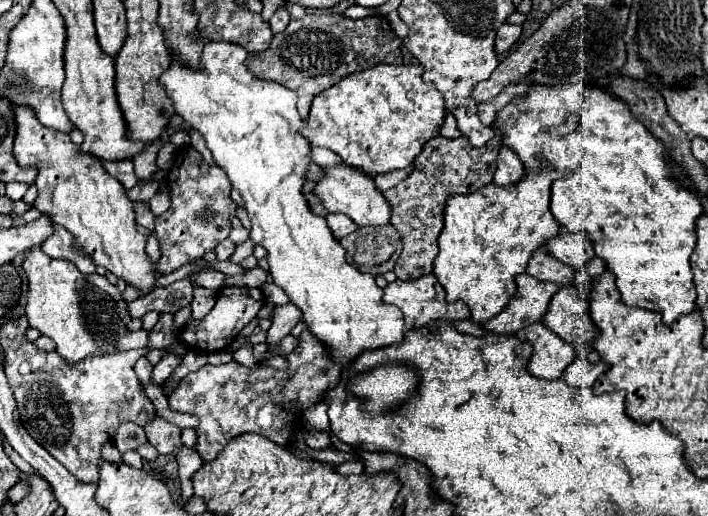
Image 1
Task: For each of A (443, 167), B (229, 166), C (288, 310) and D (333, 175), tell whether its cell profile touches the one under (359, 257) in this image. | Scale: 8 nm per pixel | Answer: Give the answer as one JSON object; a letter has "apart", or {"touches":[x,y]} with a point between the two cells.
{"A":{"touches":[401,242]},"B":{"touches":[350,263]},"C":"apart","D":{"touches":[373,224]}}

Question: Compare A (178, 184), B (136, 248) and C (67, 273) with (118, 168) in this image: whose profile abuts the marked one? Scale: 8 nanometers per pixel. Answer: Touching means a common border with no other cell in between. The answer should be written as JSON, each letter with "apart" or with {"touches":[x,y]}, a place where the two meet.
{"A":"apart","B":{"touches":[112,177]},"C":"apart"}

